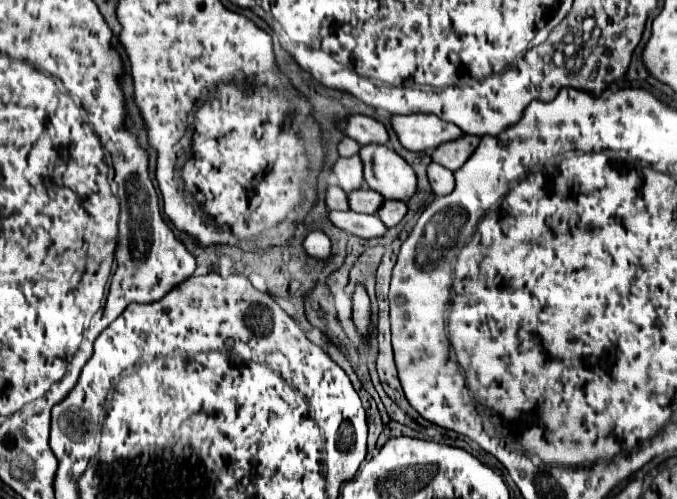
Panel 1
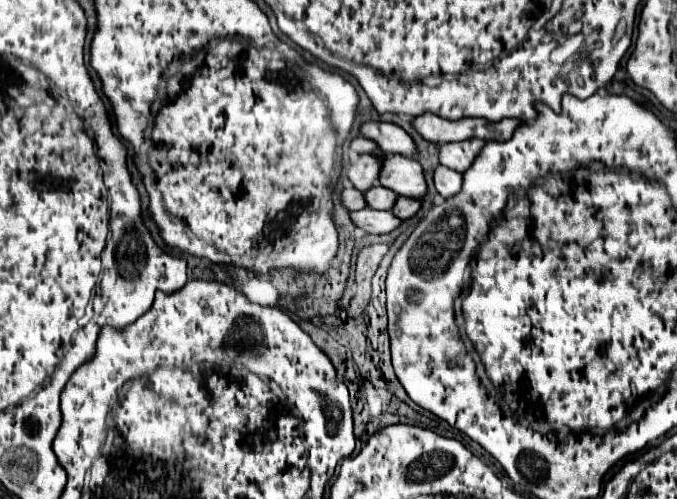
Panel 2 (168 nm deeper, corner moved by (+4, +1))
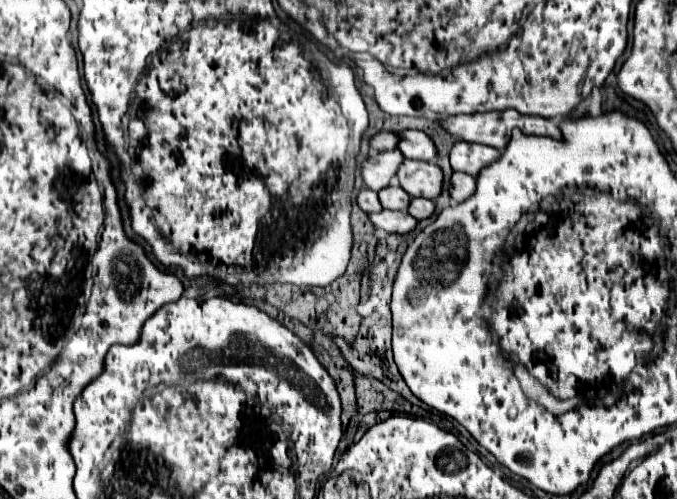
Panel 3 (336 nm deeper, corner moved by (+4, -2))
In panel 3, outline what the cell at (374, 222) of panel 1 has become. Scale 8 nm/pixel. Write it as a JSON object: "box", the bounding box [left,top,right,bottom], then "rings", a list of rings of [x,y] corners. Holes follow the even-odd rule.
{"box":[369,210,419,234],"rings":[[[381,210],[377,214],[369,214],[369,218],[377,228],[395,232],[395,234],[407,234],[407,232],[415,230],[415,226],[419,222],[409,212],[395,212],[395,210]]]}

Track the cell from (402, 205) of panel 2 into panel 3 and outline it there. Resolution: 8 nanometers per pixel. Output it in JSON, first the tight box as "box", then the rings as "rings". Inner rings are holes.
{"box":[407,198,435,220],"rings":[[[413,198],[407,210],[409,210],[409,214],[415,216],[417,220],[423,220],[423,218],[433,216],[433,212],[435,212],[435,202],[433,202],[433,200],[425,200],[425,198]]]}

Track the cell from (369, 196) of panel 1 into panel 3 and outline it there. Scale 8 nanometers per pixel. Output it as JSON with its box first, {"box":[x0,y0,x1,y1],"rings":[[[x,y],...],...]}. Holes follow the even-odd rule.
{"box":[379,184,411,210],"rings":[[[391,184],[391,186],[387,186],[379,192],[379,200],[381,200],[383,208],[407,210],[407,206],[411,202],[411,196],[399,184]]]}

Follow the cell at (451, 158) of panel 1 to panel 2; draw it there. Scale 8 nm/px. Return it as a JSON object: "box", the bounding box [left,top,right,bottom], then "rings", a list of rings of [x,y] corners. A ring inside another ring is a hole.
{"box":[439,139,483,171],"rings":[[[467,139],[459,143],[445,143],[439,147],[439,163],[453,171],[467,171],[477,153],[483,149],[483,139]]]}

